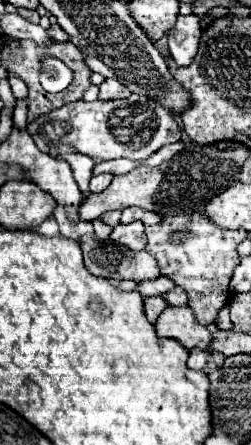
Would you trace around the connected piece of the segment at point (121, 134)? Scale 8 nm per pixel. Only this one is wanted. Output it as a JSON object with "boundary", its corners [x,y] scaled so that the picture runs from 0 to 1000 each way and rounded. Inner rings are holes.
{"boundary":[[[550,211],[446,229],[287,229],[231,247],[207,247],[199,256],[159,261],[104,292],[159,342],[191,342],[199,333],[231,333],[239,324],[279,324],[319,346],[343,346],[375,360],[574,360],[582,351],[606,351],[629,333],[709,319],[725,301],[701,265],[661,243]]]}

